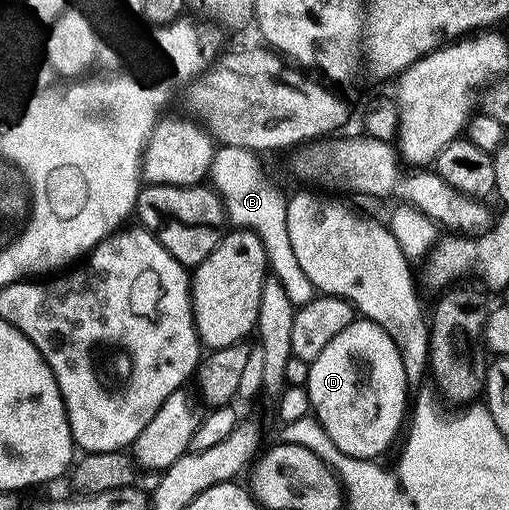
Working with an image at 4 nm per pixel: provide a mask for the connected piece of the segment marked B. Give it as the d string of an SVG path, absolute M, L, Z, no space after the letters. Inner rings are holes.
M222 146L218 150L216 160L213 161L209 179L214 189L224 199L226 216L230 224L234 228L243 231L256 231L263 239L265 249L268 251L270 270L283 283L284 291L287 292L288 299L294 305L294 308L298 309L316 300L317 290L309 277L305 275L305 271L301 268L291 244L287 224L288 198L286 196L283 197L280 191L267 181L263 175L263 167L260 161L262 161L260 156L251 152L249 149Z

